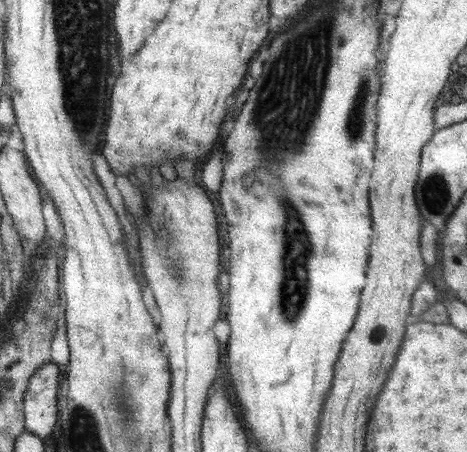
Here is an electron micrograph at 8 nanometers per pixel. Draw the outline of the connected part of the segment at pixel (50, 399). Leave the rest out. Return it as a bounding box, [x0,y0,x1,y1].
[26,362,60,436]

